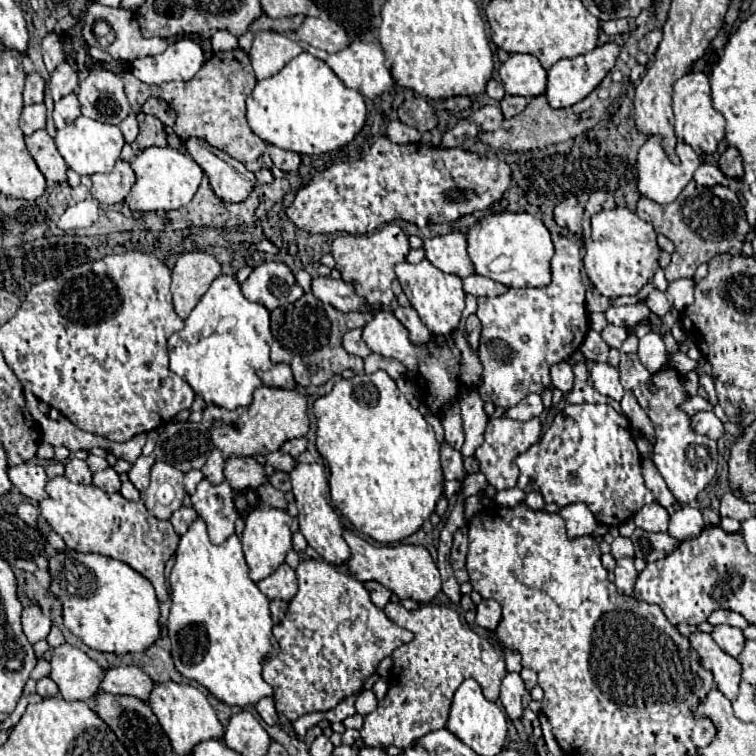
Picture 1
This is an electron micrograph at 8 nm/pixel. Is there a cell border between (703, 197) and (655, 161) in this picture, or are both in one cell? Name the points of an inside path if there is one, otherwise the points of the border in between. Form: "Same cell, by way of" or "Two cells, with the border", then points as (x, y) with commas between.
Two cells, with the border (640, 197), (650, 198), (653, 202), (658, 202), (659, 204), (670, 204), (677, 199), (683, 188), (692, 181)

